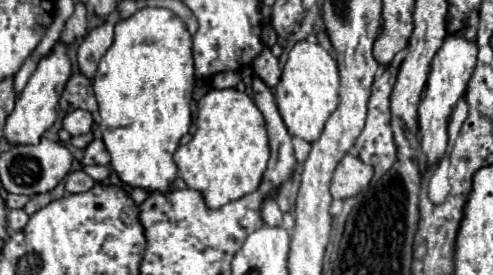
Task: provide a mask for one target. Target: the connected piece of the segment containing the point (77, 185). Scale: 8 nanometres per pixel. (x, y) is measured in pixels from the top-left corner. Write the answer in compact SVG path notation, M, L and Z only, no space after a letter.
M76 170L70 172L66 178L66 192L68 194L78 194L78 192L88 192L96 182L84 172L84 170Z

